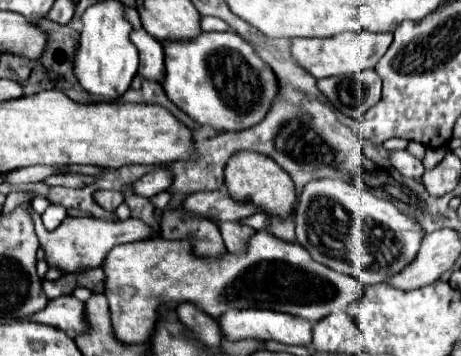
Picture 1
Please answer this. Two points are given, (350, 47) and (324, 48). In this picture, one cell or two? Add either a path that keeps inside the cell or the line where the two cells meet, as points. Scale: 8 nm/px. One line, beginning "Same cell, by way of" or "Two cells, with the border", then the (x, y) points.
Same cell, by way of (337, 45)

